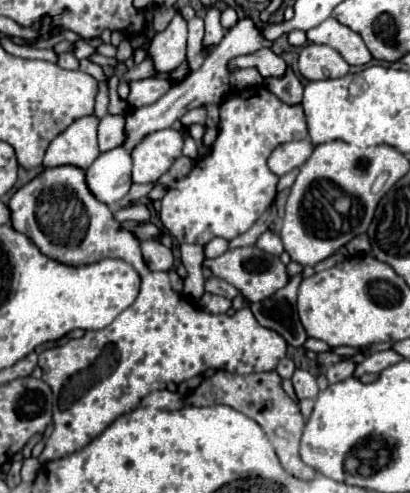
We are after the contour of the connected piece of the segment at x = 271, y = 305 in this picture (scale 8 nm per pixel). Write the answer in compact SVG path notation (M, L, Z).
M296 275L290 281L290 285L280 289L274 297L250 305L260 325L274 329L288 341L288 345L294 345L294 347L300 347L308 337L302 323L298 321L298 311L296 311L296 291L300 281L302 281L302 275Z

